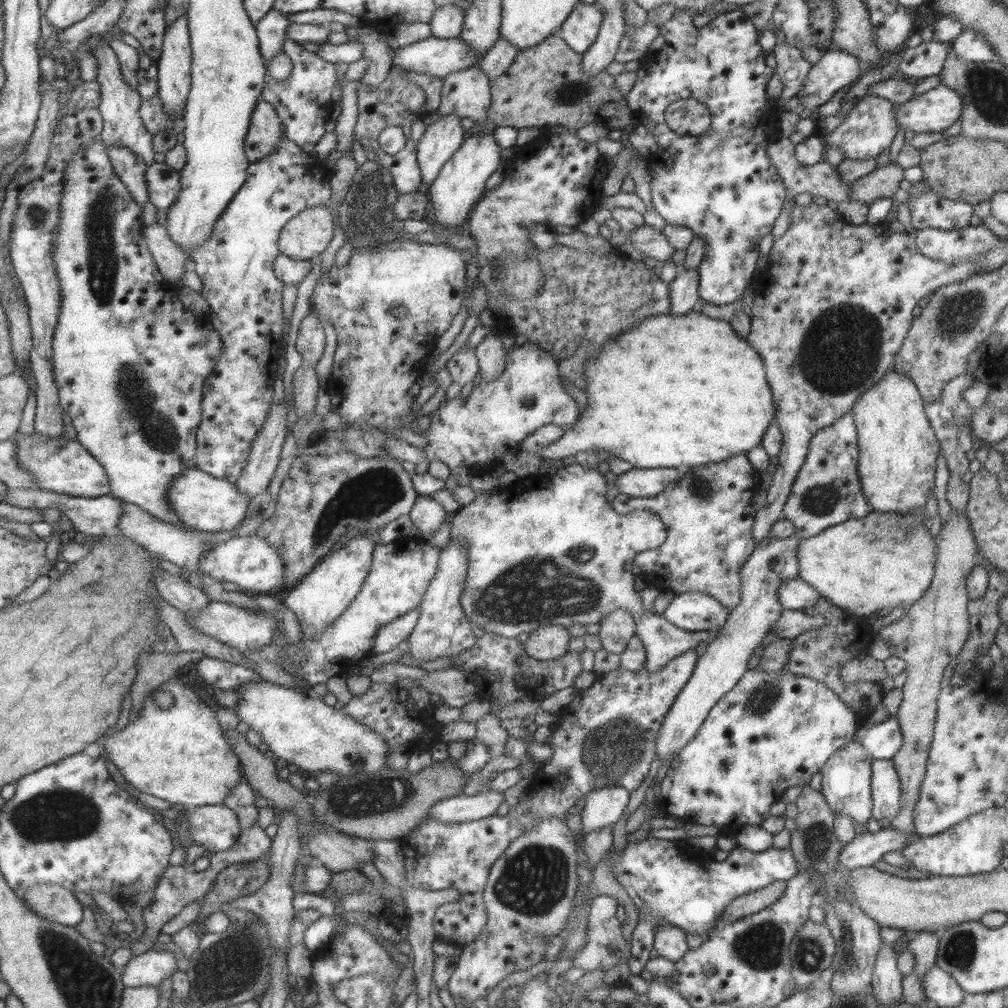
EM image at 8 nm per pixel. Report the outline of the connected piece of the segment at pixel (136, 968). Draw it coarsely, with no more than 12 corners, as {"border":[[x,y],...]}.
{"border":[[148,948],[119,969],[124,987],[155,986],[177,970],[173,952]]}

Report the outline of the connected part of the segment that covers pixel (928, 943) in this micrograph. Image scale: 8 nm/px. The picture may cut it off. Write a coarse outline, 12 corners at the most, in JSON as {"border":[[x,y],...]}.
{"border":[[917,931],[905,950],[914,956],[914,973],[924,972],[936,964],[938,938]]}

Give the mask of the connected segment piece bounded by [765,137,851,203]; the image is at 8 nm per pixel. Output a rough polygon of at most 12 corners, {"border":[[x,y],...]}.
{"border":[[788,137],[765,145],[786,195],[850,202],[835,166],[799,164]]}

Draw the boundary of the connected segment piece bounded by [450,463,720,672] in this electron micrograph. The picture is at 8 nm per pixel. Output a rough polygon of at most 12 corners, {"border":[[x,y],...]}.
{"border":[[577,463],[452,517],[459,604],[502,638],[624,608],[645,672],[707,646],[631,564],[666,527]]}

